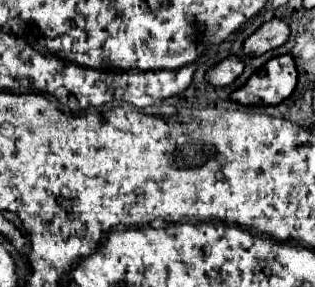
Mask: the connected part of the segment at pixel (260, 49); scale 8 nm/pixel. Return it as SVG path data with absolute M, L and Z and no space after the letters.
M279 19L267 21L253 35L249 35L245 39L243 55L247 55L247 57L263 55L263 53L283 45L287 39L289 39L289 27L283 21L279 21Z

